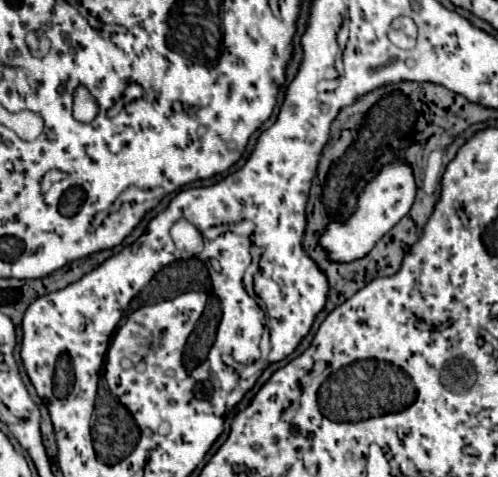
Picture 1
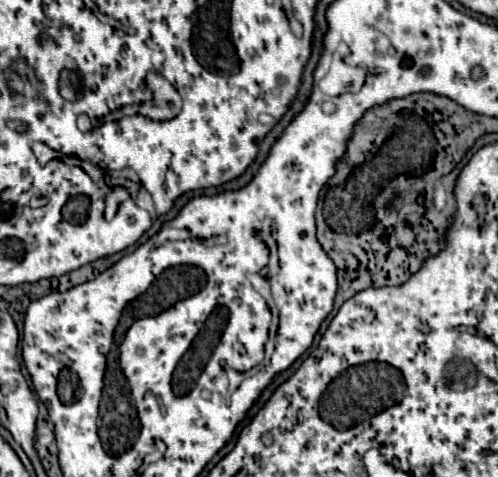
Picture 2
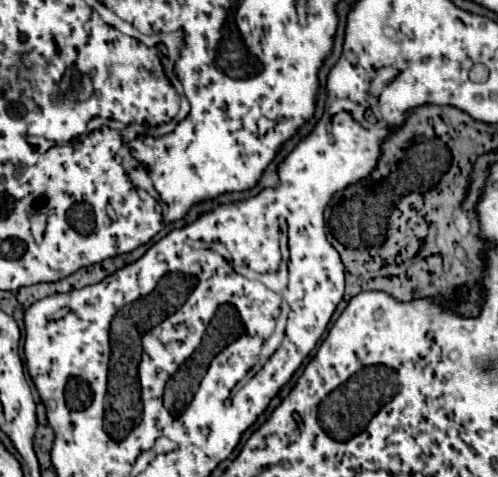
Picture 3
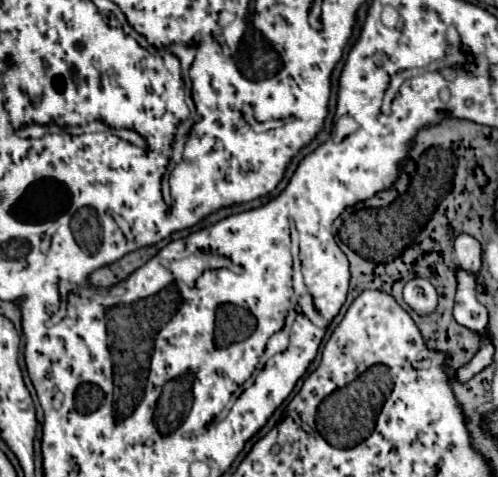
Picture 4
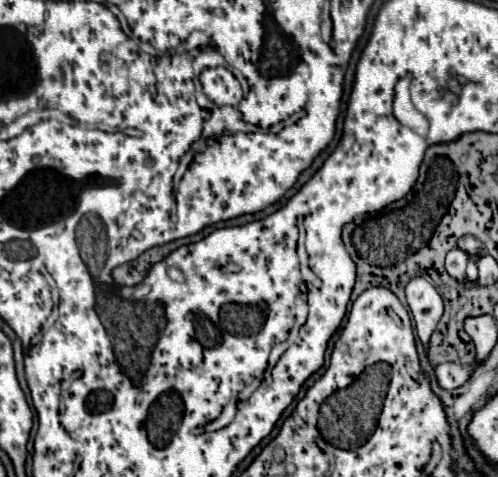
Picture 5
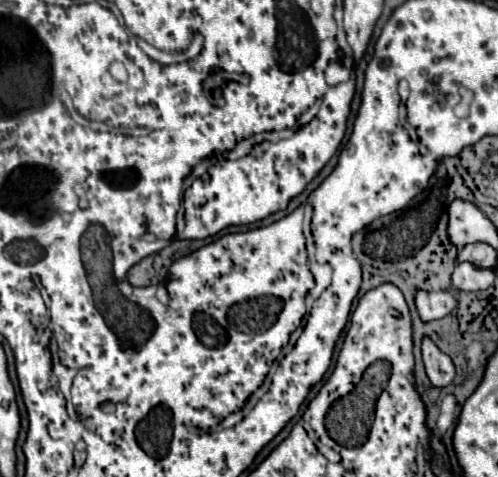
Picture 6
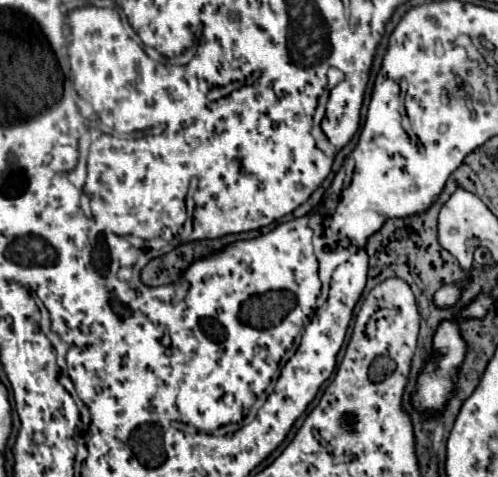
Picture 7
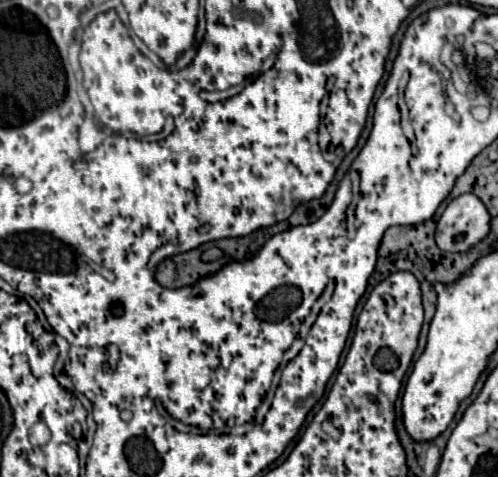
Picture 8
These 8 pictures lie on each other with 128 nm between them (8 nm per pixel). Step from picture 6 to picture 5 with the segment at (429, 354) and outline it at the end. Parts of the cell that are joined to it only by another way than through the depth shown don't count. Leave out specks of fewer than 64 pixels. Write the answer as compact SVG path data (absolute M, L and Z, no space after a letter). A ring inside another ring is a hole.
M422 276L412 278L406 286L406 300L416 322L416 332L424 348L428 348L430 334L442 318L444 304L441 296L434 293L434 285ZM444 362L444 364L434 366L434 374L436 374L440 388L452 390L452 388L462 386L468 380L468 376L472 374L472 366L460 366L454 362Z

